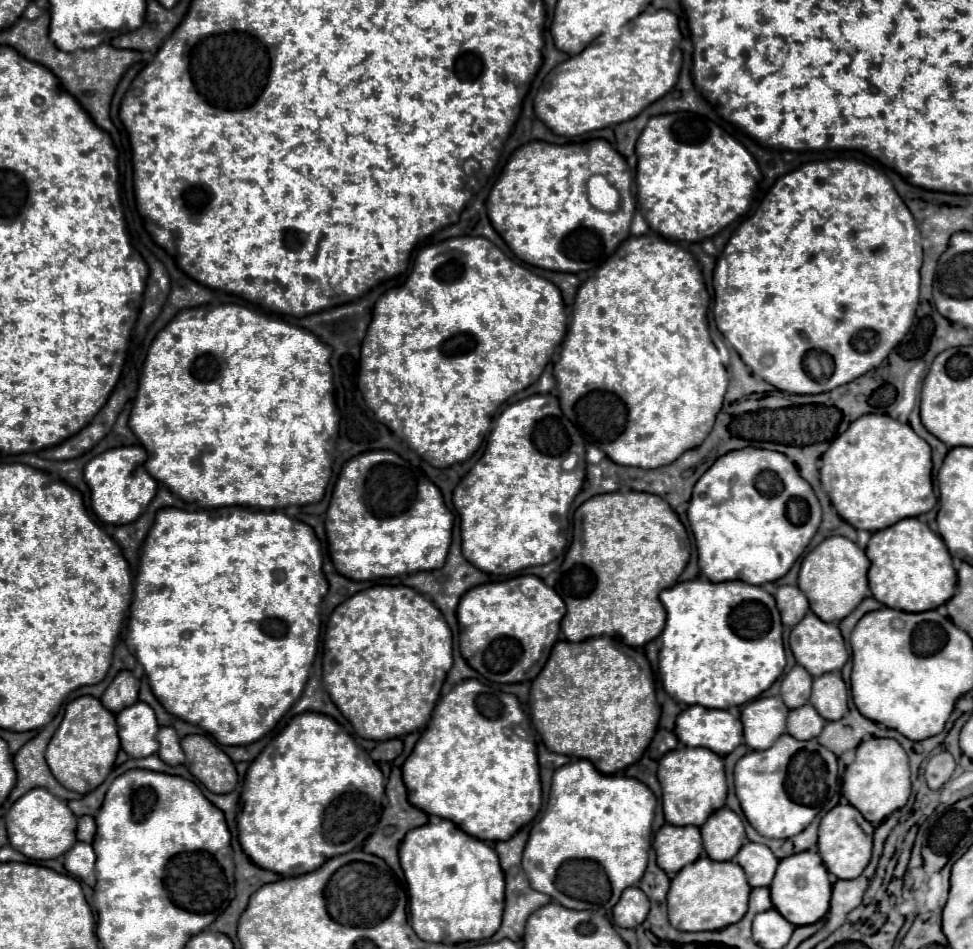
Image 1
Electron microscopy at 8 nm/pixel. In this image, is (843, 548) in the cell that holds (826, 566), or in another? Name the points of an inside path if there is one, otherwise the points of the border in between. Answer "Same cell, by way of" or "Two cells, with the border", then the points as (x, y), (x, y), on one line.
Same cell, by way of (826, 552)

